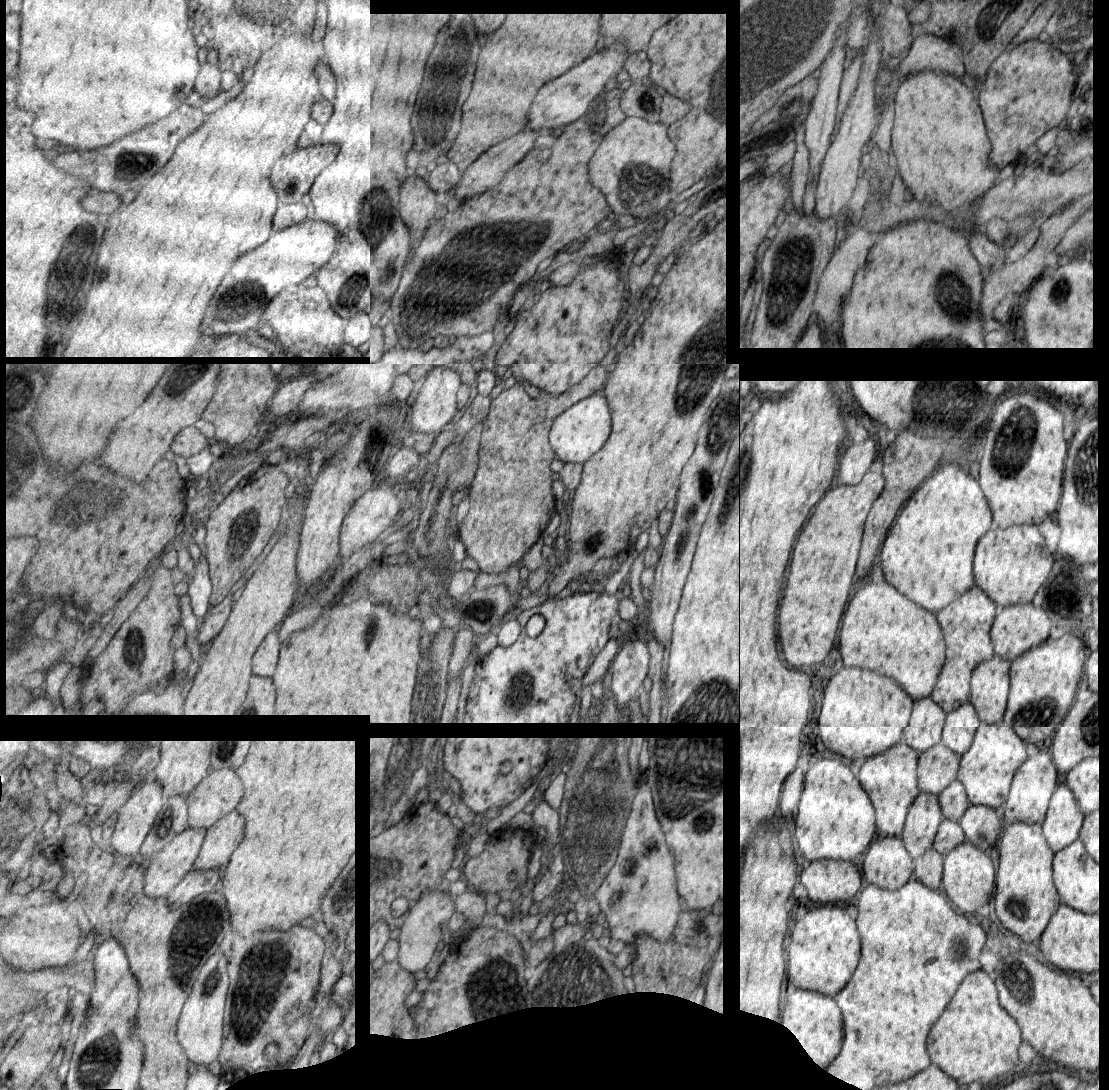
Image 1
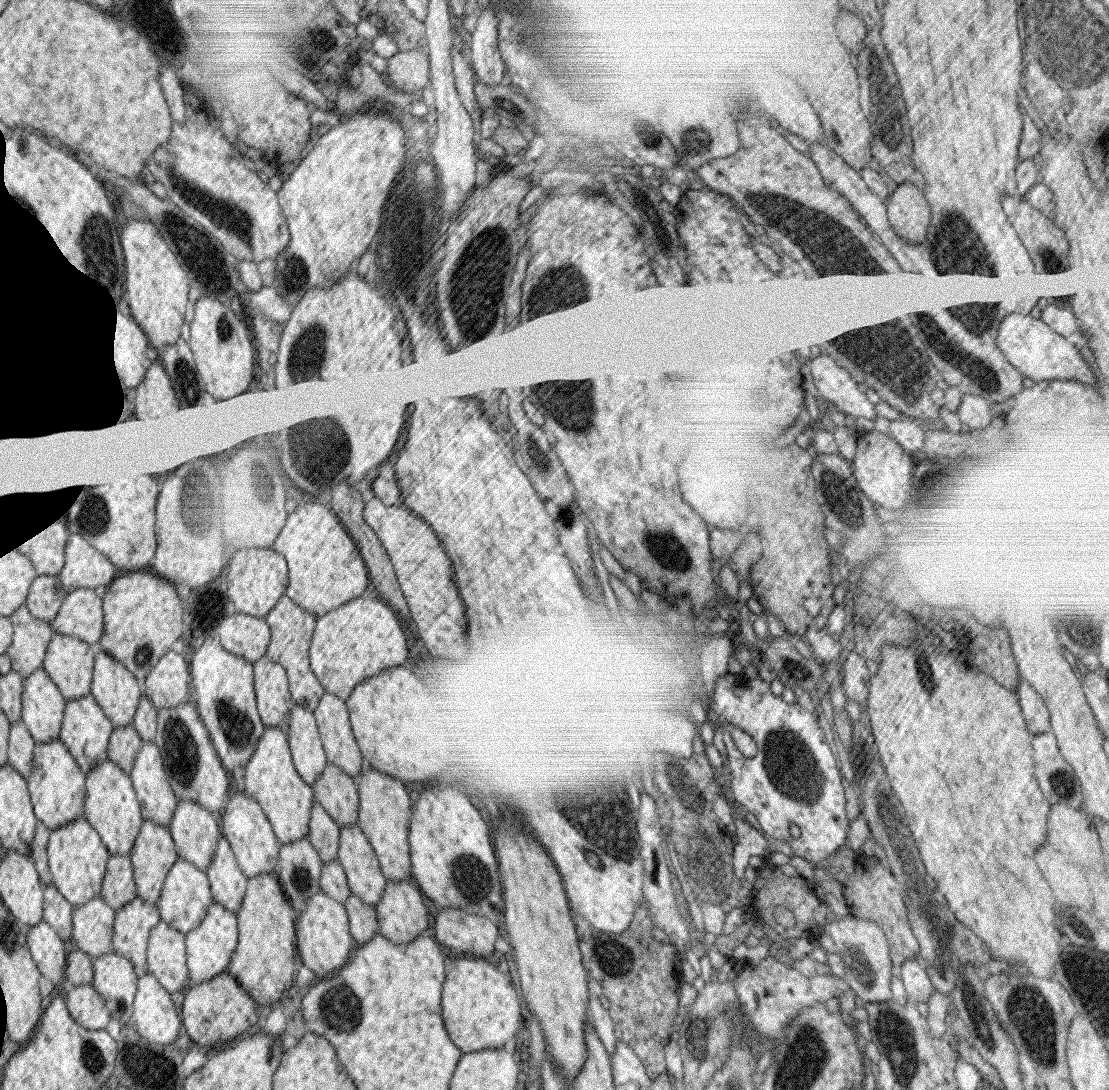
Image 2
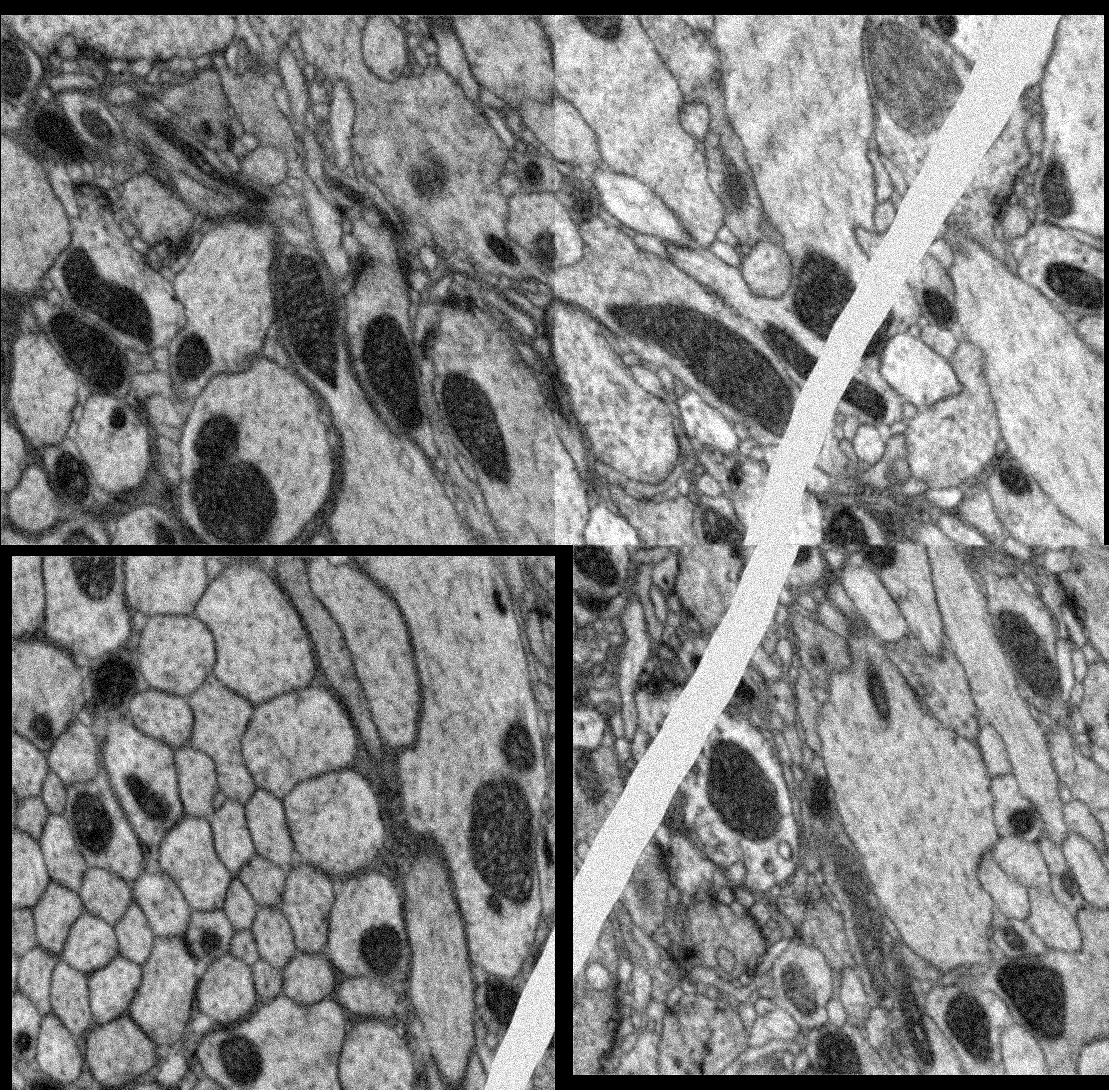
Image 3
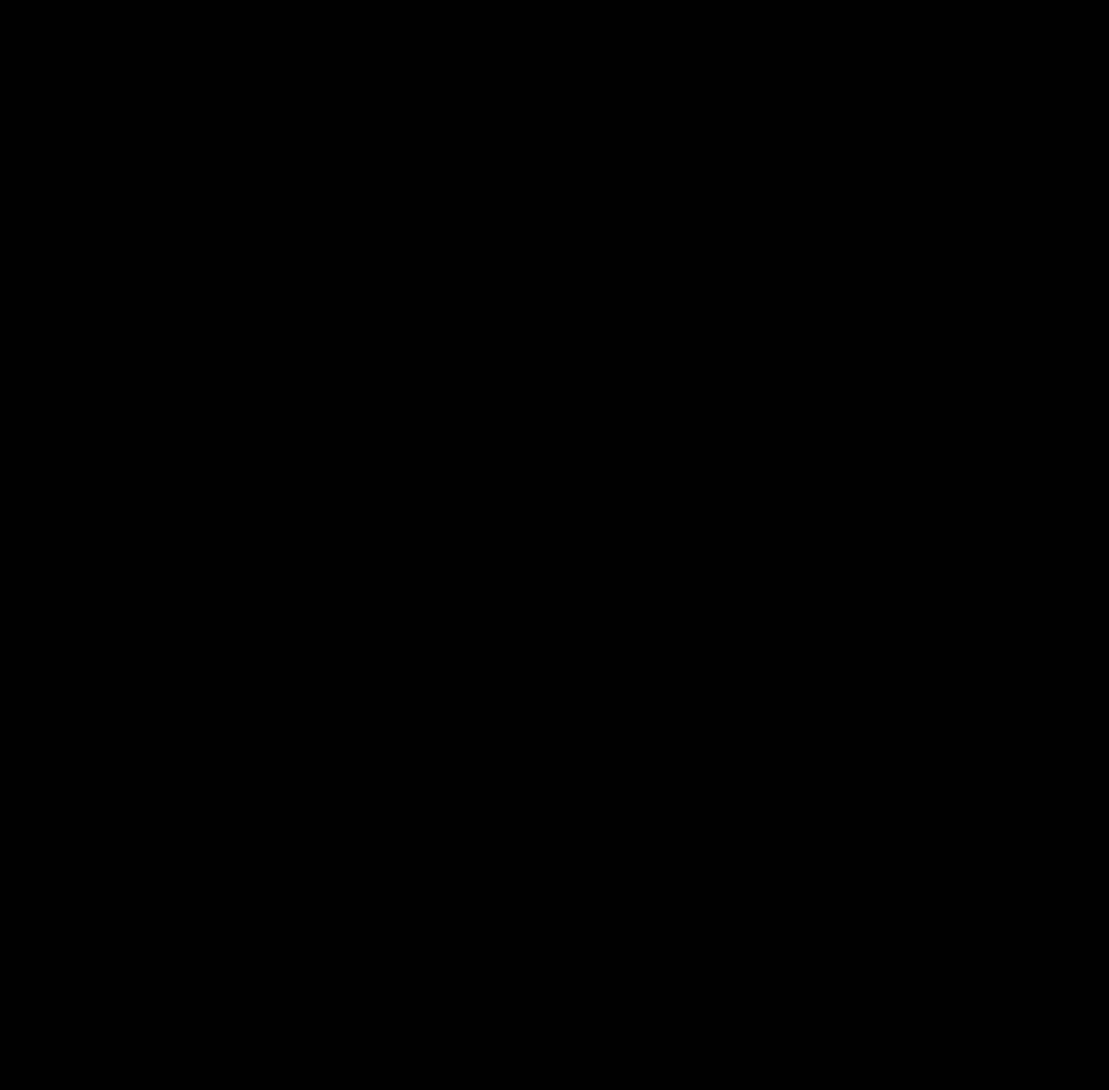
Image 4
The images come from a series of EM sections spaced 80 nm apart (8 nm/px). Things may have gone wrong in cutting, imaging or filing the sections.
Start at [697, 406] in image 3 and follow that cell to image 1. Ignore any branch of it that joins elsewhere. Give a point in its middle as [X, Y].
[362, 382]

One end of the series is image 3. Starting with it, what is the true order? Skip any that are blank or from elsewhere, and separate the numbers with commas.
3, 2, 1

